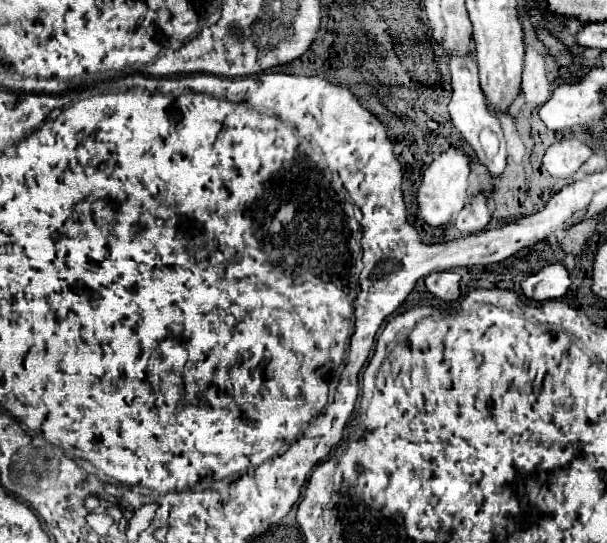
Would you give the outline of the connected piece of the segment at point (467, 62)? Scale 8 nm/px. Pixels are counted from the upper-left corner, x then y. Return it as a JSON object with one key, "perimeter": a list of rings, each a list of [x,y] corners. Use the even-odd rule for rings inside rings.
{"perimeter":[[[472,56],[466,58],[450,58],[450,74],[452,74],[452,100],[448,104],[448,112],[454,128],[462,134],[462,138],[476,152],[480,164],[484,164],[490,172],[492,180],[498,180],[506,168],[506,140],[500,128],[498,118],[486,108],[486,98],[482,96],[478,82],[478,66]]]}

